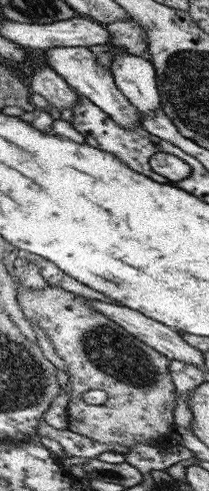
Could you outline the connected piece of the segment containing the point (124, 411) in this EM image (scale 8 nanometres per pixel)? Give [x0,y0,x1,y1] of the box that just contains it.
[17,284,176,451]

